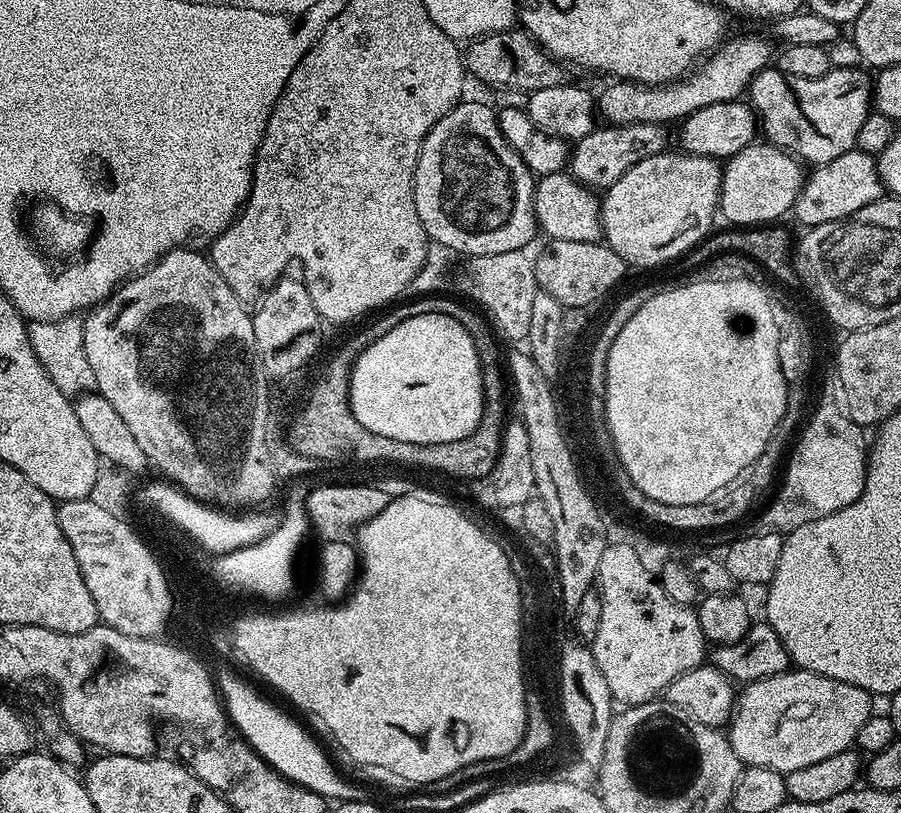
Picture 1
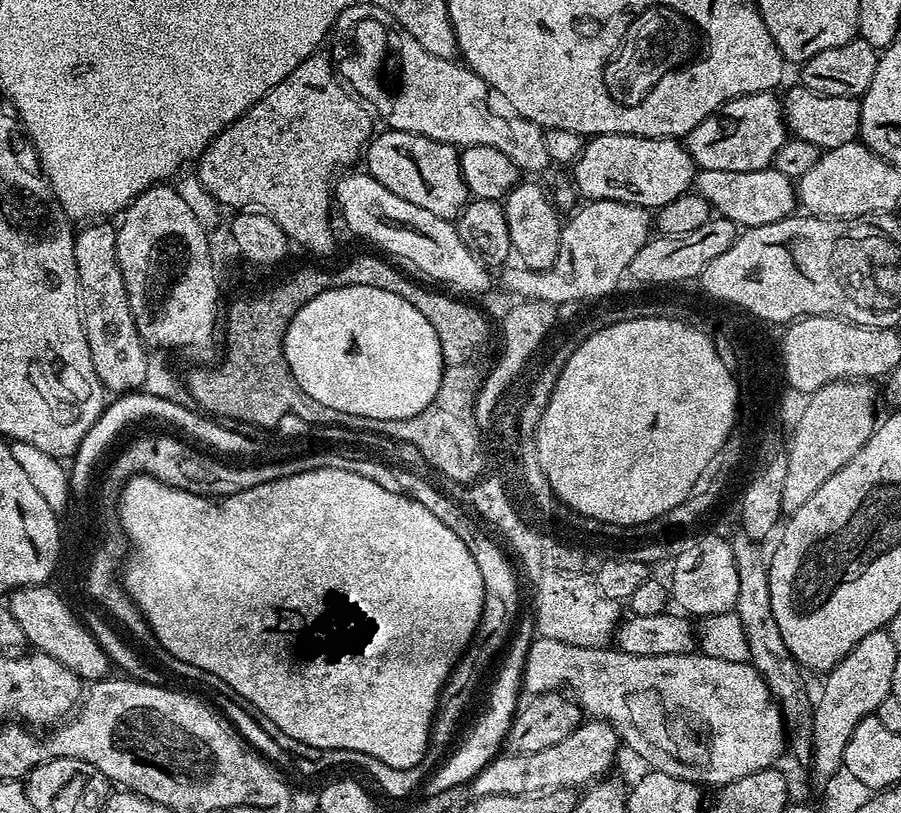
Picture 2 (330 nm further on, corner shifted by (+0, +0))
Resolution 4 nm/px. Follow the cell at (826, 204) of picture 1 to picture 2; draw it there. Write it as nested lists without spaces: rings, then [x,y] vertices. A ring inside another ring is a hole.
[[[774,167],[762,170],[706,170],[699,169],[694,181],[695,191],[706,198],[709,209],[725,216],[741,229],[766,226],[770,222],[785,220],[798,208],[798,188],[786,174]]]

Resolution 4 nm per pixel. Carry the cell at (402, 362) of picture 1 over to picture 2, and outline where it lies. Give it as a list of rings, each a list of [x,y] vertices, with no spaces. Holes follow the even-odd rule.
[[[342,286],[332,289],[330,296],[329,293],[323,292],[310,298],[310,302],[306,302],[306,306],[302,306],[302,310],[298,310],[298,314],[294,316],[290,326],[284,332],[284,357],[290,366],[292,377],[302,390],[306,390],[306,393],[310,394],[310,397],[322,402],[322,406],[330,406],[330,410],[365,416],[368,421],[401,420],[426,410],[426,406],[430,406],[430,402],[434,402],[434,398],[438,394],[438,386],[442,382],[446,367],[442,358],[442,346],[438,342],[438,334],[434,334],[434,326],[430,326],[430,322],[426,322],[422,310],[410,306],[410,302],[406,302],[406,298],[398,298],[398,294],[390,294],[390,290],[378,290],[378,286]]]

